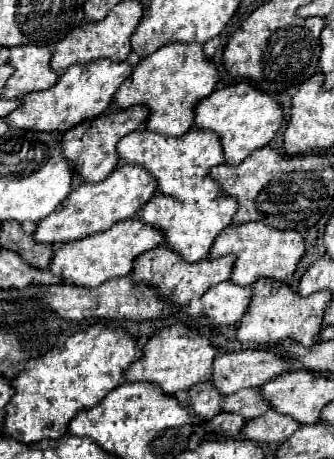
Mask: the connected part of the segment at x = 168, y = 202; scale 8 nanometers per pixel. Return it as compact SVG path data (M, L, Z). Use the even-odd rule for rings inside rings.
M220 187L220 196L210 202L180 202L176 198L158 194L140 210L140 220L162 230L166 246L170 246L174 252L182 256L186 262L198 262L204 260L210 252L210 246L214 244L216 236L232 224L232 218L238 210L238 200L232 196L226 196Z

